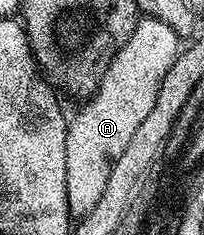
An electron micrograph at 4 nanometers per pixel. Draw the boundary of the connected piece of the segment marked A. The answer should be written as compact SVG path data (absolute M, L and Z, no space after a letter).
M145 16L138 19L134 32L108 61L106 71L94 94L80 105L82 108L77 115L72 115L66 134L66 194L72 215L87 214L101 200L109 172L112 171L112 164L117 156L121 156L122 149L132 146L136 141L138 125L153 108L160 82L172 67L180 49L181 39L171 25L165 24L160 18Z

